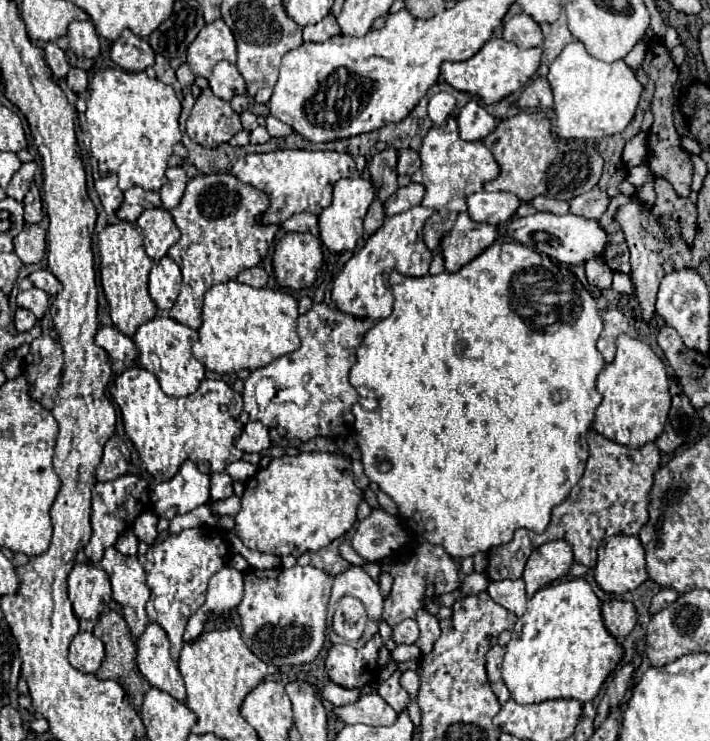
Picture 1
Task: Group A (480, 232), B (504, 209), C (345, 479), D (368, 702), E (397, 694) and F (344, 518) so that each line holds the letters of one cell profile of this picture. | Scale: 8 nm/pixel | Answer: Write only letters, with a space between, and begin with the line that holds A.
A
B
C F
D
E

